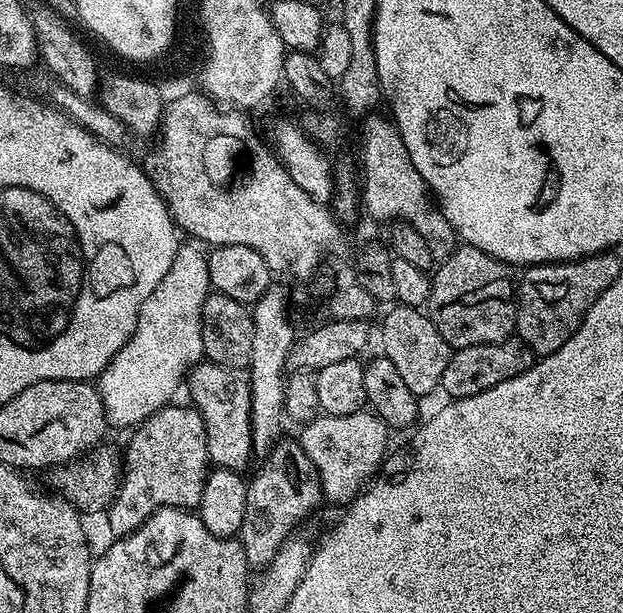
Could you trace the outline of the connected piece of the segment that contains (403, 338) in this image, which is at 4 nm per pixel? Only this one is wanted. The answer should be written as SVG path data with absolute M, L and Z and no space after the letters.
M394 305L394 310L385 318L381 326L381 346L384 357L395 364L403 384L411 388L418 396L429 394L440 387L443 372L447 369L451 347L443 336L439 336L439 328L435 328L432 318L424 309L415 306Z

